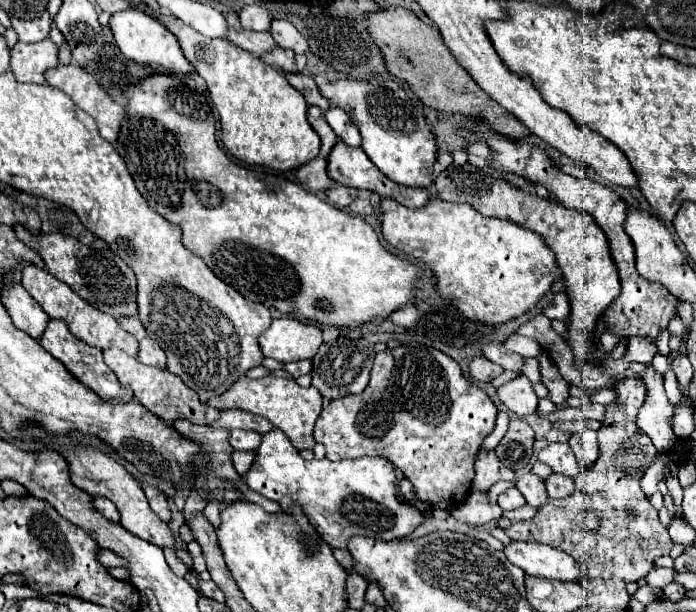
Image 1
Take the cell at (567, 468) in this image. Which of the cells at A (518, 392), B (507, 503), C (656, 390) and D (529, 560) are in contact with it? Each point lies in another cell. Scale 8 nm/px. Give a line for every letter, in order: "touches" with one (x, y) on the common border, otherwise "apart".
A: apart
B: apart
C: apart
D: apart

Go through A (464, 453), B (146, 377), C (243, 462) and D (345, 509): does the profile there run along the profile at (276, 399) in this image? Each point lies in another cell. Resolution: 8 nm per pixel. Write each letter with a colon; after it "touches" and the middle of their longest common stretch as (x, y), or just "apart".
A: touches (314, 425)
B: touches (212, 407)
C: apart
D: touches (287, 437)

